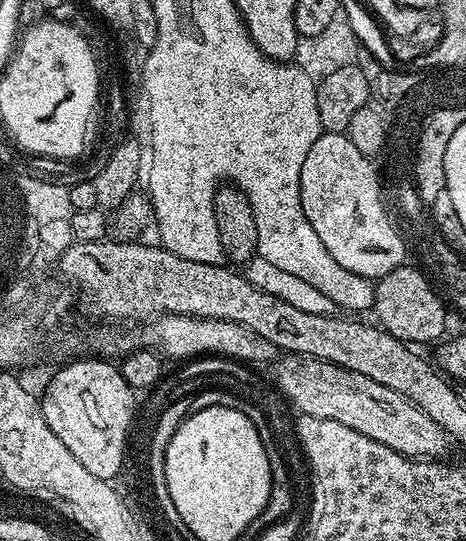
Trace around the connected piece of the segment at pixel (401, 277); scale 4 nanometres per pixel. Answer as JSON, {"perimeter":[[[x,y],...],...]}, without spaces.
{"perimeter":[[[406,262],[400,268],[391,270],[391,274],[376,281],[372,311],[377,312],[376,323],[385,331],[410,346],[421,346],[417,344],[429,344],[437,339],[440,341],[446,335],[444,332],[447,304],[441,296],[442,301],[437,297],[438,289],[431,283],[430,277],[420,267],[412,268],[411,264]]]}

